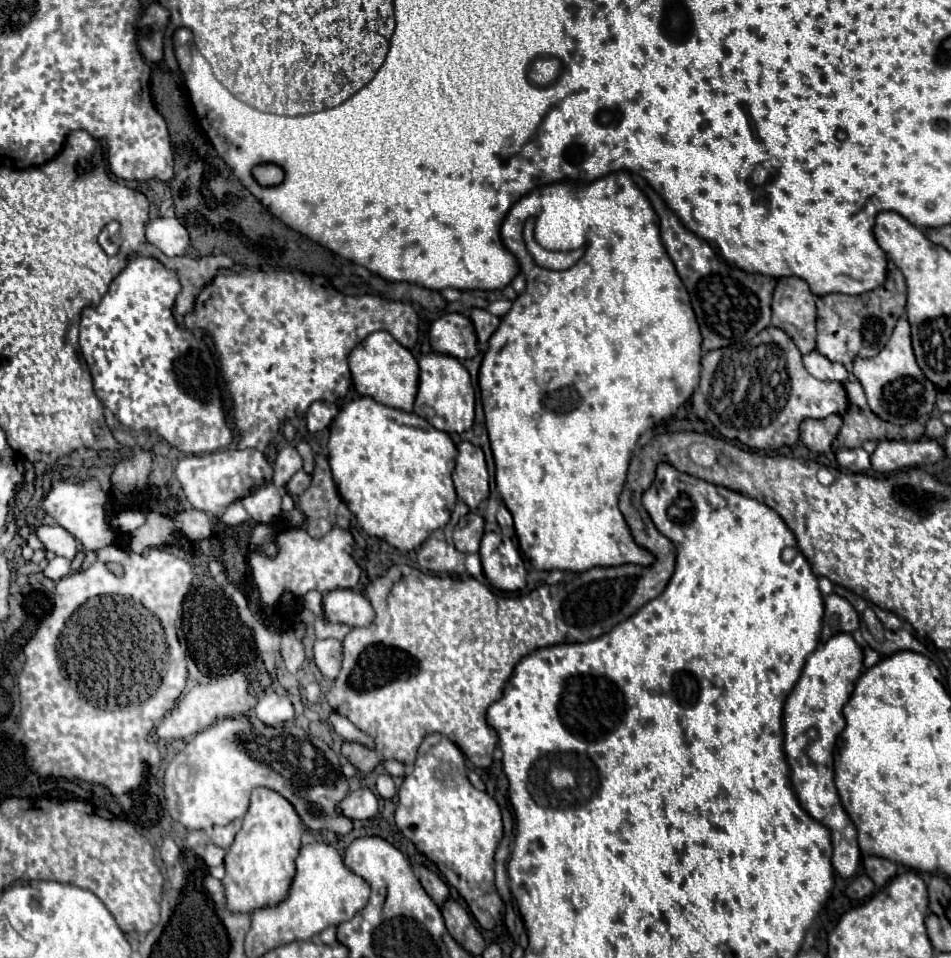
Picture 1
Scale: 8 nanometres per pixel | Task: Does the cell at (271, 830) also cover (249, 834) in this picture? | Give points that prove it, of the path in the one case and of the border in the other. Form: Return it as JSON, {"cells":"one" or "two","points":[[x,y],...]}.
{"cells":"one","points":[[264,839]]}

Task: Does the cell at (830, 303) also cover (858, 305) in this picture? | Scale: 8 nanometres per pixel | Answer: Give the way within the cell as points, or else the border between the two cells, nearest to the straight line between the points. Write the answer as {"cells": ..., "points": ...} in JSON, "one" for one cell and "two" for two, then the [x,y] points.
{"cells":"one","points":[[843,299]]}

